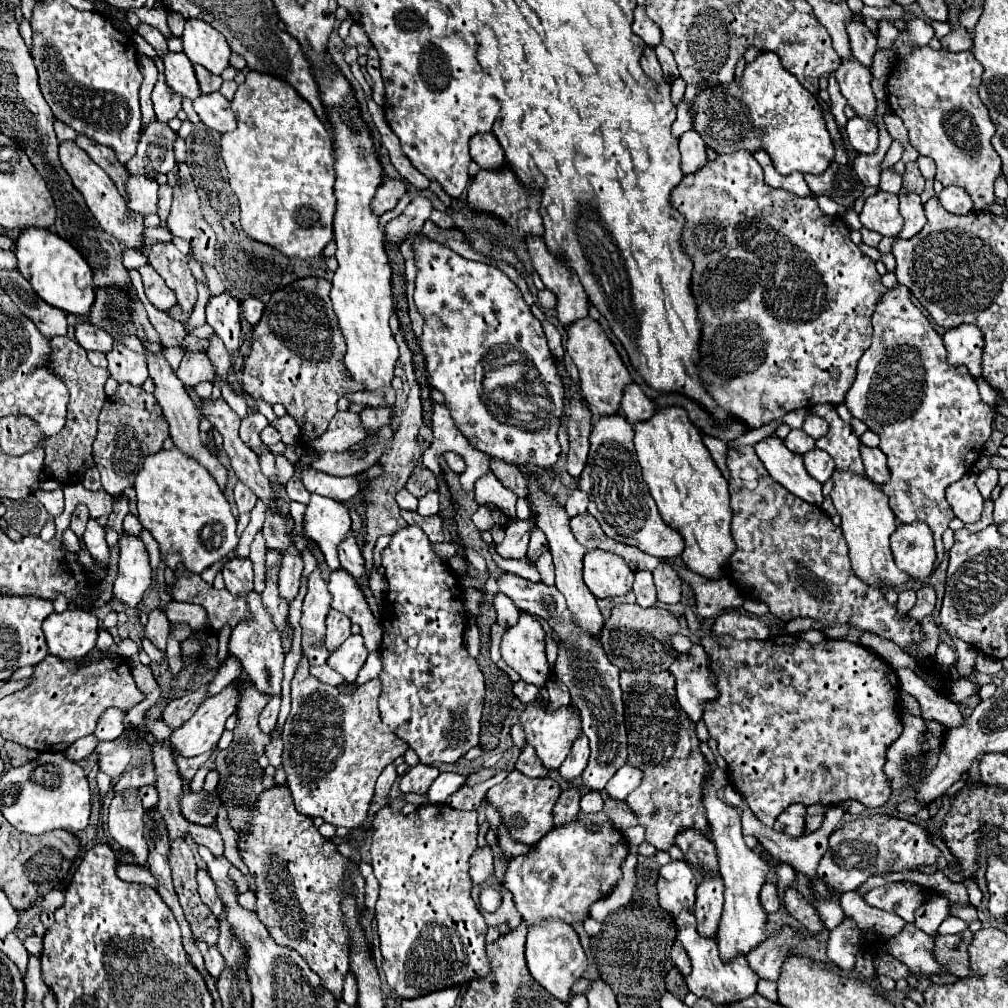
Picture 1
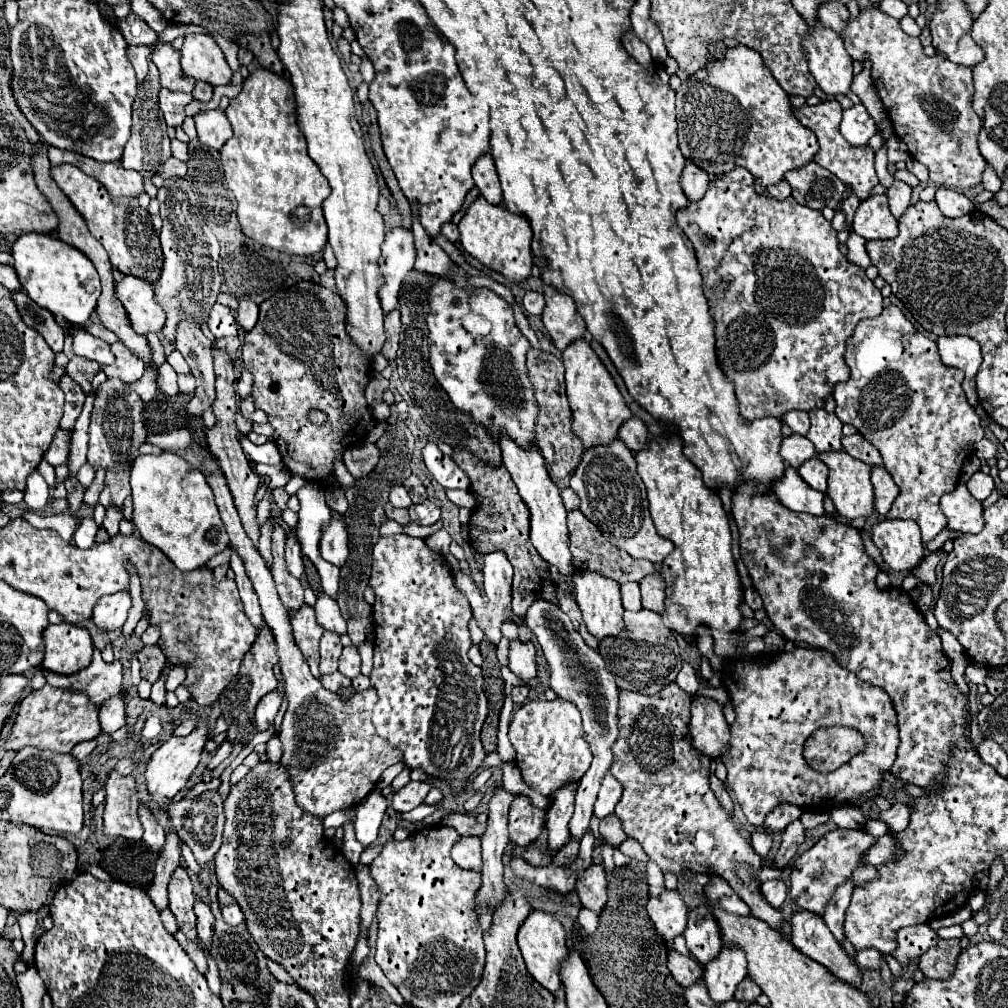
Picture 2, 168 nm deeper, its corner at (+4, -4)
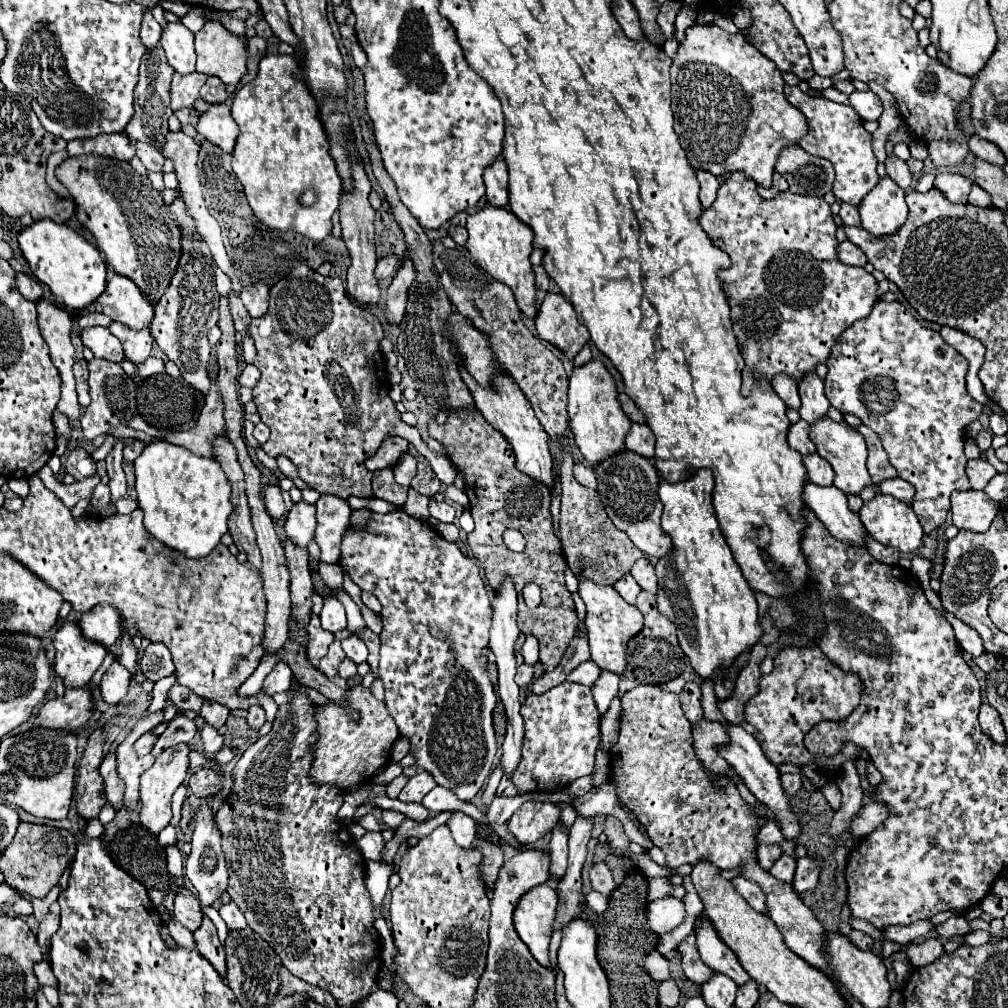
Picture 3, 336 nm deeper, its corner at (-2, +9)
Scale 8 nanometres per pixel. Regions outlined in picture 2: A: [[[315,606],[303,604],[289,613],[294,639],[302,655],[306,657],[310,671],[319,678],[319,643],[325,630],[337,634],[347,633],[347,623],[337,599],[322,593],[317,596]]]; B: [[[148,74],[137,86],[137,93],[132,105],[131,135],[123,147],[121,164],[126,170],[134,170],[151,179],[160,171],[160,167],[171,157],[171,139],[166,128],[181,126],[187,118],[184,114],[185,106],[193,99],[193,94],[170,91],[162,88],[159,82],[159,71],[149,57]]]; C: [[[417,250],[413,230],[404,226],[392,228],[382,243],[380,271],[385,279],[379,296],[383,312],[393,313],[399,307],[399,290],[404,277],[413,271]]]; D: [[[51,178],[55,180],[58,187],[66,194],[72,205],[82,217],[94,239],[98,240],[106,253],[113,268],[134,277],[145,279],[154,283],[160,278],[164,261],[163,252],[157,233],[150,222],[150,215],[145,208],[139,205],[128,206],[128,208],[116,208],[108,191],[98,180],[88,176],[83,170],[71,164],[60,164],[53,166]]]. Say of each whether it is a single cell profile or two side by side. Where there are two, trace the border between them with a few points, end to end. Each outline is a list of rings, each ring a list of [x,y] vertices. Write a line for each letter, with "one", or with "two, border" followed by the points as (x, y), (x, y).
A: two, border (314, 606), (315, 620), (325, 629)
B: two, border (160, 86), (157, 93), (157, 105), (163, 120), (168, 126)
C: one
D: one

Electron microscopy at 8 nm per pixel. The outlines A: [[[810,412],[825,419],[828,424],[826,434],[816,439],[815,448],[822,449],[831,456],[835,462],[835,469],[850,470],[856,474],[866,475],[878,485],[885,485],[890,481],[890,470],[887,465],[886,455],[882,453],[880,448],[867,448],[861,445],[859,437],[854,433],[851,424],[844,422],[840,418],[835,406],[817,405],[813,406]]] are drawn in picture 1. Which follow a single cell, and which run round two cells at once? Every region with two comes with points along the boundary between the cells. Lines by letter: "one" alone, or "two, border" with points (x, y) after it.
A: two, border (860, 444), (859, 453), (865, 474)

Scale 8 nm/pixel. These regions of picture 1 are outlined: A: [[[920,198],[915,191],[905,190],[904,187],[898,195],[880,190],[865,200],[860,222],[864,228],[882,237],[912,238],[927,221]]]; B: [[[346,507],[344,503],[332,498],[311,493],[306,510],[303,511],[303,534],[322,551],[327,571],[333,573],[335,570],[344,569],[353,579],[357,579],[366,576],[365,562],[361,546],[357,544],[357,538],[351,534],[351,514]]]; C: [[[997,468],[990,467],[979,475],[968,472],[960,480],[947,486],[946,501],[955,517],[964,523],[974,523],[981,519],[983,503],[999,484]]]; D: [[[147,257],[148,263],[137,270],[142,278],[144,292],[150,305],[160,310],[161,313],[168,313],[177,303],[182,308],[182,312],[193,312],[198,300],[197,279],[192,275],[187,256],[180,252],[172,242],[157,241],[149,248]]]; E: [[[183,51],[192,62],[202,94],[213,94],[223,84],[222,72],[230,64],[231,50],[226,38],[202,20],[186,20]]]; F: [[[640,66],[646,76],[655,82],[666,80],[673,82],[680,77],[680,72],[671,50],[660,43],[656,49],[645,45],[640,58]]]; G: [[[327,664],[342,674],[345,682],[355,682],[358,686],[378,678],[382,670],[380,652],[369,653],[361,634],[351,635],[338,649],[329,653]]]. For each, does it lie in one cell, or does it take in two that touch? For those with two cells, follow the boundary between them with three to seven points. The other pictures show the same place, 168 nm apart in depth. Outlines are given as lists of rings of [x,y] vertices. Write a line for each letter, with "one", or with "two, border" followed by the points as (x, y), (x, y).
A: two, border (898, 195), (898, 208), (902, 218), (902, 226), (897, 234), (898, 236)
B: two, border (350, 533), (336, 547), (337, 558), (341, 568)
C: two, border (977, 475), (976, 487), (985, 498)
D: two, border (146, 263), (165, 282), (174, 294), (177, 302)
E: two, border (194, 65), (202, 65), (219, 76)
F: two, border (655, 49), (654, 53), (665, 79)
G: two, border (369, 653), (358, 671), (355, 681)

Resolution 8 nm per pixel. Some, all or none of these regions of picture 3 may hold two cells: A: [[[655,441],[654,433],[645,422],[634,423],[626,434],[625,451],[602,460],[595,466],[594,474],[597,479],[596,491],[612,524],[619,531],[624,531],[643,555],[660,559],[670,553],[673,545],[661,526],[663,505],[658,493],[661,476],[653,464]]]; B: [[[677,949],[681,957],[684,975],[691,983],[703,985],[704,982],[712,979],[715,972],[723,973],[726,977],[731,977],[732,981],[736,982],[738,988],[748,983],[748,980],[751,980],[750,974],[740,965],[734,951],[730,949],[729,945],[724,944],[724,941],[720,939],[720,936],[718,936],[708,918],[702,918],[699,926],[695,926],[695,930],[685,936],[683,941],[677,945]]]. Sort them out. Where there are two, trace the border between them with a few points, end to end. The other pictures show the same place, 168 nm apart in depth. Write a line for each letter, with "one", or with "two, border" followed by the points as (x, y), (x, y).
A: two, border (625, 450), (630, 450), (652, 460)
B: two, border (693, 931), (699, 958), (715, 971)

